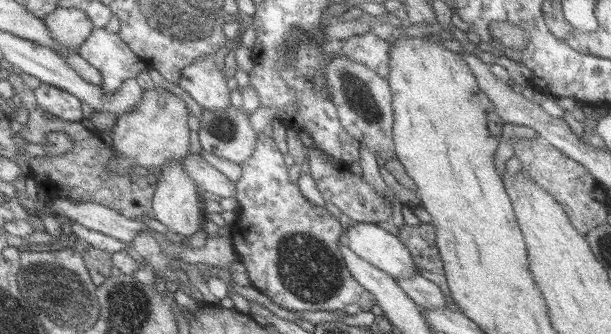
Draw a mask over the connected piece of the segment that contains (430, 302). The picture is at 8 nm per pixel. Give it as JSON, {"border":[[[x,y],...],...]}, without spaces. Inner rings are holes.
{"border":[[[417,274],[407,279],[395,279],[396,284],[422,309],[443,309],[446,298],[438,285]]]}

